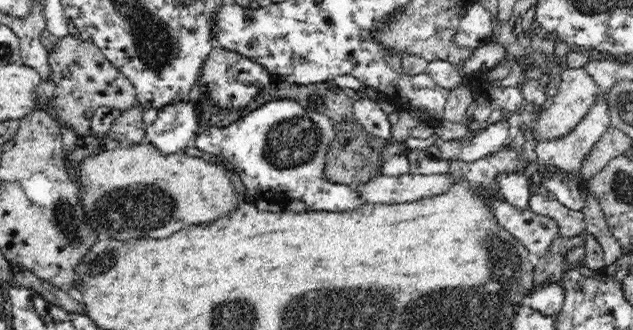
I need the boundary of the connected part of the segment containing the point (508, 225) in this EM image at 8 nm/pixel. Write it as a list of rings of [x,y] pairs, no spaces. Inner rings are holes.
[[[491,197],[486,202],[497,222],[539,258],[560,236],[558,224],[550,216],[537,214],[531,209],[519,209],[504,198]]]

